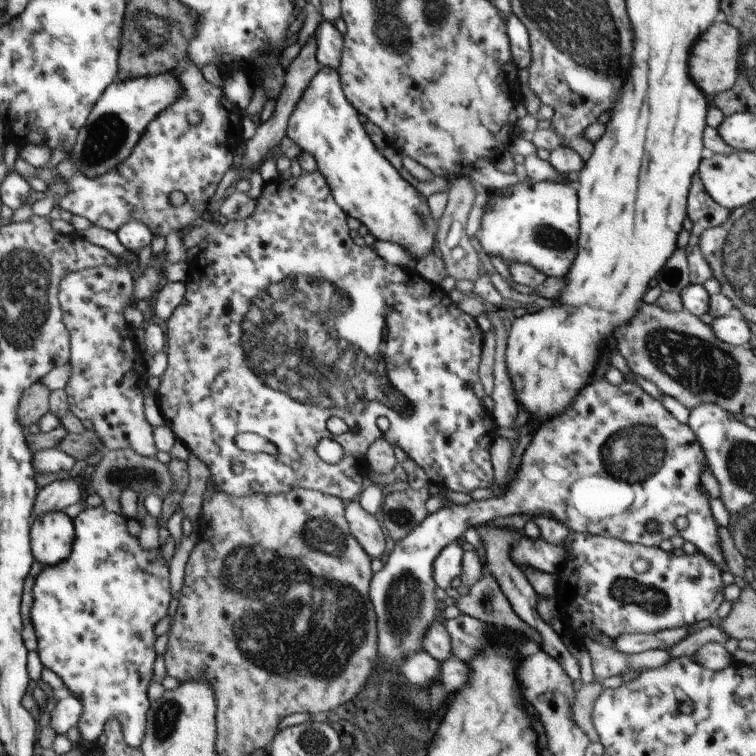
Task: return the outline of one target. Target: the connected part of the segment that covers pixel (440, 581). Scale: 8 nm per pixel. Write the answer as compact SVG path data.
M457 541L444 547L433 564L434 582L446 590L456 576L462 574L462 555L465 551Z

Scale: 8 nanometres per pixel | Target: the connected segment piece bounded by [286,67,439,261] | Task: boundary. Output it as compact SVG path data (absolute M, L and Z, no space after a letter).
M321 67L294 108L286 136L314 156L317 171L326 179L336 204L349 217L366 226L376 240L396 243L414 260L422 260L435 251L439 220L431 215L426 196L376 149L358 115L344 94L338 71Z

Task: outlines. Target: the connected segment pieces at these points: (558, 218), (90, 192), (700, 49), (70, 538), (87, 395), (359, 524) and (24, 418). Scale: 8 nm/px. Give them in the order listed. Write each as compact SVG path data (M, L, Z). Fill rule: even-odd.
M520 180L506 188L491 191L474 241L485 257L494 254L501 257L508 266L514 262L530 264L548 278L562 278L567 276L568 270L576 258L576 252L578 252L578 228L579 212L576 186L554 181L529 184L526 180Z
M192 61L178 62L178 66L171 72L176 76L176 80L180 80L180 84L184 88L182 96L150 121L132 154L122 164L118 164L116 168L108 170L96 178L89 178L82 172L77 172L74 164L70 163L67 158L64 158L54 168L56 174L62 176L68 186L68 194L58 200L57 204L60 208L68 210L73 215L84 216L93 225L106 228L111 232L118 232L125 222L139 220L150 228L153 236L168 236L172 230L183 232L184 228L190 228L208 217L208 202L214 196L222 176L233 165L235 151L243 142L241 137L242 110L236 104L230 104L223 88L206 81L201 69ZM188 112L200 112L202 122L190 124ZM174 190L182 192L186 196L186 202L178 207L174 207L168 200L168 196Z
M725 20L712 24L708 32L702 34L700 42L694 44L690 66L690 76L696 80L696 86L704 90L710 99L721 92L730 90L738 80L738 66L740 66L740 31Z
M64 511L38 516L31 532L31 548L45 570L68 560L75 536L72 520Z
M99 266L99 267L90 267L89 269L79 270L78 272L70 272L68 276L64 276L64 280L60 282L59 286L59 302L62 307L62 310L65 314L65 323L67 325L68 332L71 333L71 358L69 359L70 367L70 380L66 384L64 390L67 394L67 404L68 409L74 416L76 416L84 425L86 430L90 432L96 432L96 436L100 438L104 450L124 450L125 448L130 448L134 450L136 454L140 456L145 456L146 458L155 458L156 453L158 452L154 434L152 432L152 425L146 420L144 412L144 389L147 384L147 372L145 371L145 362L139 361L138 352L136 352L137 346L133 340L128 340L125 329L128 324L124 318L124 309L126 306L130 306L135 303L132 300L132 294L134 294L134 280L132 279L131 270L124 268L124 266Z
M357 500L345 503L345 517L351 533L371 559L382 556L386 538L374 516L368 514Z
M38 381L27 388L23 395L22 402L19 403L19 421L24 426L37 424L52 408L50 407L51 389L46 388L42 382Z

